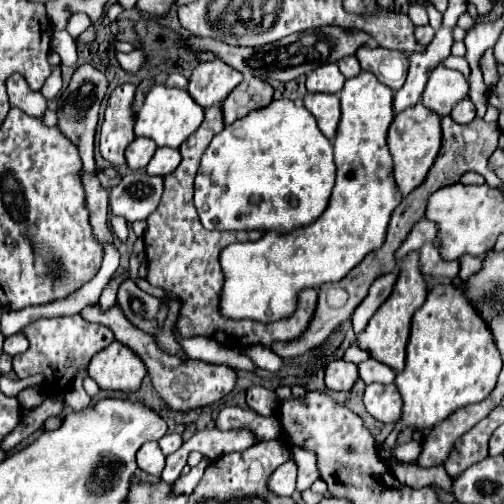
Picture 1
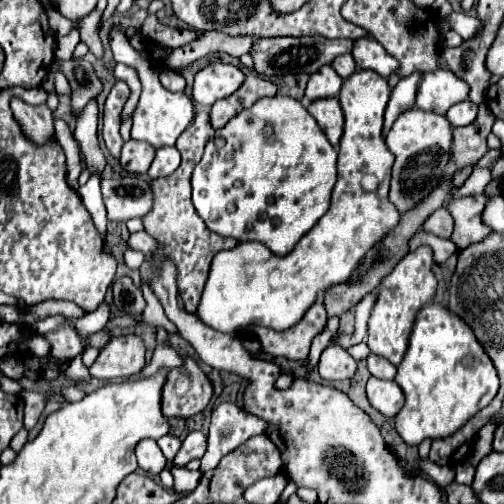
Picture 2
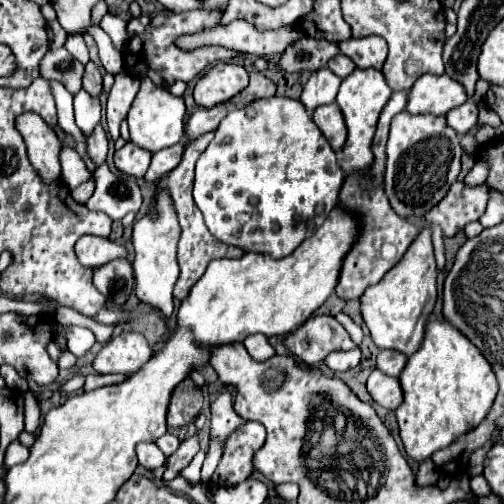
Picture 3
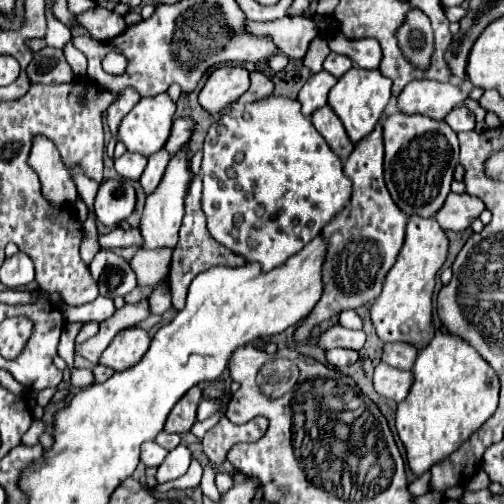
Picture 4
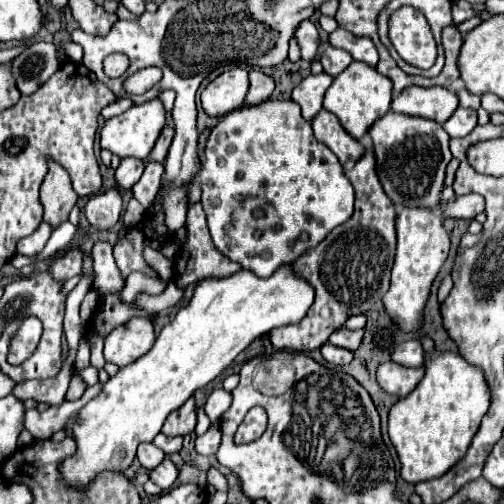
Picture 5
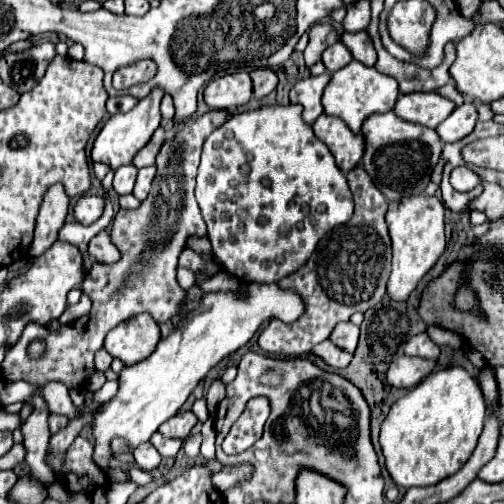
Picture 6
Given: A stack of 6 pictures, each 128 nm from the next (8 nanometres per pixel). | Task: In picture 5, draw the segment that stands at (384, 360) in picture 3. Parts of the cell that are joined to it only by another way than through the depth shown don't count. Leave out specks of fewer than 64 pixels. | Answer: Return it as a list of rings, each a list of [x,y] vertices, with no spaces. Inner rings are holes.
[[[408,340],[408,342],[402,342],[400,346],[396,346],[392,350],[390,358],[400,366],[420,368],[424,364],[424,350],[418,340]]]

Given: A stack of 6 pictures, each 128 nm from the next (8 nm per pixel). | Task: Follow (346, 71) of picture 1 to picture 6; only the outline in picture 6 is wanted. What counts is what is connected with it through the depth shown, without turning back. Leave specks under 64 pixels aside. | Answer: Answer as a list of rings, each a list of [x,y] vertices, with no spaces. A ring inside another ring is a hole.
[[[340,42],[332,44],[332,46],[326,48],[324,54],[322,54],[322,62],[324,62],[324,66],[326,66],[326,70],[328,70],[330,74],[336,72],[336,70],[340,70],[340,68],[344,68],[350,60],[352,60],[352,54],[350,54],[348,48],[346,48],[344,44],[340,44]]]

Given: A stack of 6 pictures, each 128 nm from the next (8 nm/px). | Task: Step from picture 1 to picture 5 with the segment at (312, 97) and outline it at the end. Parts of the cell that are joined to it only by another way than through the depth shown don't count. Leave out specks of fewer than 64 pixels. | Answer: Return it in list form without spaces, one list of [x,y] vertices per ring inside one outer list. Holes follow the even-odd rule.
[[[320,110],[312,120],[312,128],[316,140],[324,142],[338,156],[340,164],[346,170],[352,168],[352,164],[356,164],[356,160],[360,160],[360,156],[364,154],[364,146],[342,128],[332,112]]]

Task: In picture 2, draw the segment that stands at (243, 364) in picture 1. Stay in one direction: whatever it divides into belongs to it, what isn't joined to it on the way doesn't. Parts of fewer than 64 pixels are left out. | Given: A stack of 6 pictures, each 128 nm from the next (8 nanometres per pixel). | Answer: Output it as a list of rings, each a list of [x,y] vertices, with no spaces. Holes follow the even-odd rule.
[[[142,280],[142,294],[144,294],[144,298],[146,298],[146,310],[144,310],[144,314],[142,314],[144,320],[146,320],[146,324],[164,326],[164,328],[168,330],[168,334],[178,334],[178,328],[166,318],[166,314],[164,314],[164,310],[162,310],[162,304],[160,304],[158,298],[154,296],[152,288],[144,284],[144,280]]]

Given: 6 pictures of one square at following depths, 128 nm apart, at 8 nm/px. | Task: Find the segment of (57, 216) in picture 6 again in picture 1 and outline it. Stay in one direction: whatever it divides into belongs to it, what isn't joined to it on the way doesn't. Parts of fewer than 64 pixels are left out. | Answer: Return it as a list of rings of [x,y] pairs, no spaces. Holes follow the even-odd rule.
[[[12,74],[6,80],[6,88],[8,88],[8,96],[10,96],[10,106],[16,106],[30,116],[42,118],[42,114],[46,110],[46,98],[42,96],[42,92],[32,90],[28,86],[28,82],[24,80],[24,76]]]

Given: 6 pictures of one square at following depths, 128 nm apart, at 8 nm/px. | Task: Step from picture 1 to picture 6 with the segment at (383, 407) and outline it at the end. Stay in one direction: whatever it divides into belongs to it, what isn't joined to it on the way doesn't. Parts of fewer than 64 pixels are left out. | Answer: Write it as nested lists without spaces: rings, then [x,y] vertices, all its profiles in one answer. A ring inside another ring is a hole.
[[[400,356],[390,362],[386,370],[386,382],[394,388],[414,388],[434,370],[434,366],[436,366],[434,360]]]

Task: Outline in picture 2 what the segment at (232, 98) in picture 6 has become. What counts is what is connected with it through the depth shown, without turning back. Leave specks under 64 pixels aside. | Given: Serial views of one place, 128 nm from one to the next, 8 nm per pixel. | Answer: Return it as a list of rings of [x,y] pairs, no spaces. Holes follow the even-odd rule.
[[[212,62],[204,66],[194,78],[194,102],[210,108],[216,100],[228,98],[244,82],[244,74],[238,66]]]

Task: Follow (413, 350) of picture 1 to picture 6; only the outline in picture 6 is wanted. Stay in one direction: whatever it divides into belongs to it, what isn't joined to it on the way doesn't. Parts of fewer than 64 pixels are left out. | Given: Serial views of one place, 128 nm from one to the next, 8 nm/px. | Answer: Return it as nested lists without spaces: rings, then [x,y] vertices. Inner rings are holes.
[[[462,366],[436,370],[426,376],[416,388],[392,404],[382,422],[380,444],[394,482],[402,488],[432,486],[458,472],[476,448],[484,416],[486,404],[480,386]]]

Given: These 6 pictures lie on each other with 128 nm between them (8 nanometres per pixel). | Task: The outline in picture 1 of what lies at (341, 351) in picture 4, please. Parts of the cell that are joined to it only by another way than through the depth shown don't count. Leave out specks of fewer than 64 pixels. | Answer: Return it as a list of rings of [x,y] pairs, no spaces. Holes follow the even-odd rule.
[[[332,360],[326,368],[326,386],[328,386],[328,390],[350,392],[356,380],[358,380],[356,364],[352,364],[352,362]]]

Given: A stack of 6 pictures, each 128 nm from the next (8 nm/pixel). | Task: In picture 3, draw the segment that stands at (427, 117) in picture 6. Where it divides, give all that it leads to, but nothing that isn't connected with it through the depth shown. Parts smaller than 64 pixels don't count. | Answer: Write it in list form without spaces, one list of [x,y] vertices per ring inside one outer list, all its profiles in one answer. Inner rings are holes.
[[[424,74],[410,88],[410,100],[406,110],[412,114],[446,114],[466,100],[468,96],[464,86],[460,86],[448,74]]]

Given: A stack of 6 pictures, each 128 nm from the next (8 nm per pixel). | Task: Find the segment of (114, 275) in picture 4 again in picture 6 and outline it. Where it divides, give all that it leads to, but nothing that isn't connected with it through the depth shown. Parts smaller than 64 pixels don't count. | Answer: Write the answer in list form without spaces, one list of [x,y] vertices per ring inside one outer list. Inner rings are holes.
[[[100,232],[90,240],[90,256],[102,264],[114,264],[120,260],[120,252],[114,248],[108,232]]]

